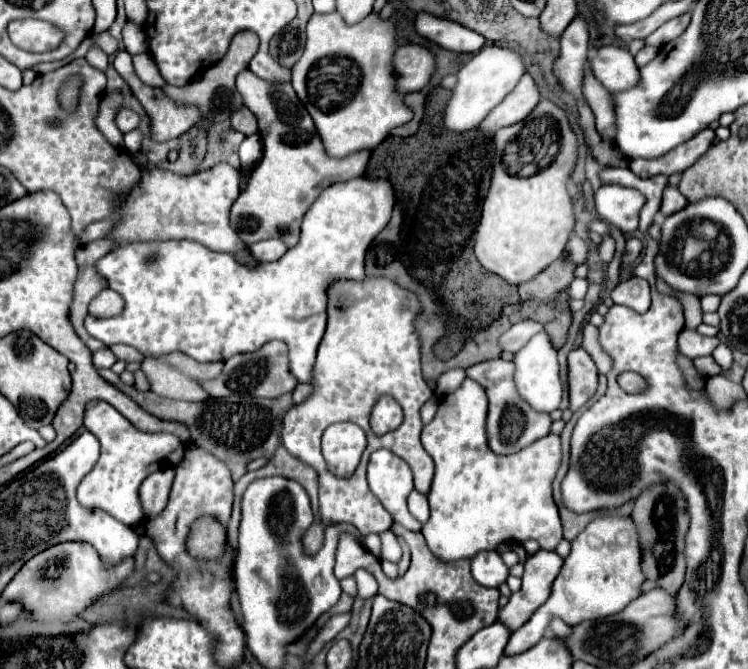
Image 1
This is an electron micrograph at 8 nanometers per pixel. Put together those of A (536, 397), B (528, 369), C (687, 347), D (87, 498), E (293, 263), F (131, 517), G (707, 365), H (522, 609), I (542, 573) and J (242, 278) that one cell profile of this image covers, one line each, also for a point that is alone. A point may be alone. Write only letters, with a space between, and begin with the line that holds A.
A B
C
D F
E J
G
H I

